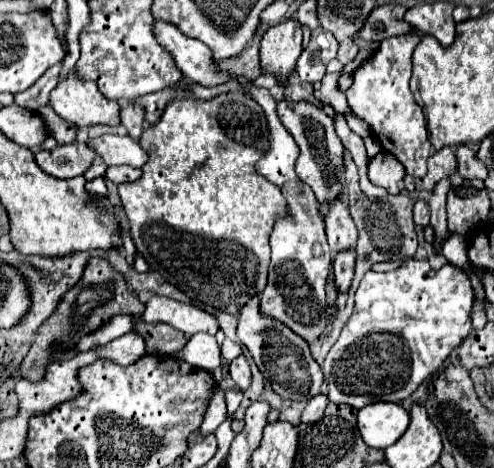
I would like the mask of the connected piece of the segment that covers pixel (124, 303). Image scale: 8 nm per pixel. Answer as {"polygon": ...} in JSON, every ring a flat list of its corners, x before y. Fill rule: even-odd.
{"polygon":[[91,257,91,261,87,261,87,269,83,271,79,285,73,285,63,295,63,301,59,301,55,313,39,327,33,345,31,345,29,353,25,355,21,367,19,367,21,377,25,377,29,381,39,381,45,373,47,363,63,357,63,355,53,355,47,351,53,341,63,341,65,347,73,347,83,335,95,331,105,321,109,321,113,315,131,313,137,317,143,311,145,311,145,303,141,303,139,297,127,289,125,277,121,273,117,273,109,261,105,261,101,257]]}

